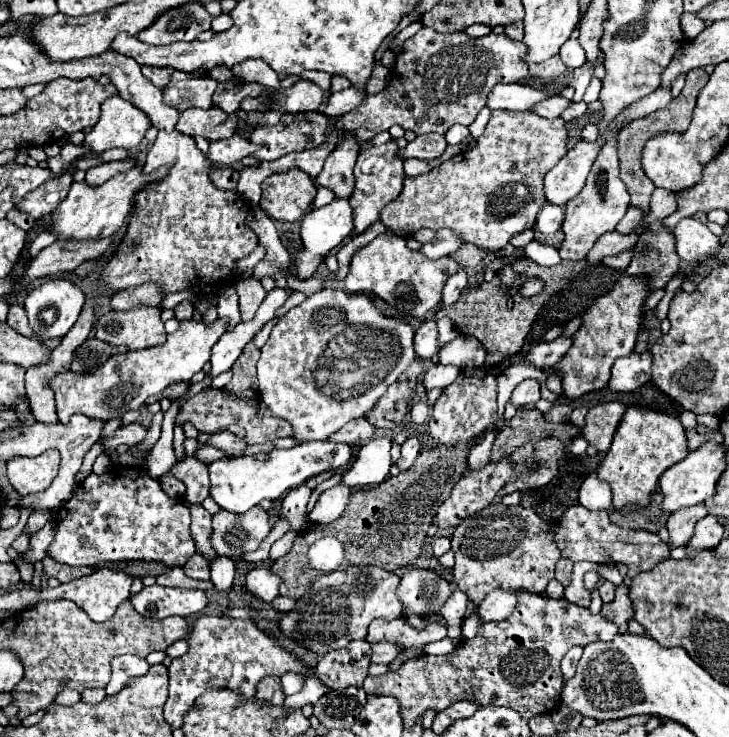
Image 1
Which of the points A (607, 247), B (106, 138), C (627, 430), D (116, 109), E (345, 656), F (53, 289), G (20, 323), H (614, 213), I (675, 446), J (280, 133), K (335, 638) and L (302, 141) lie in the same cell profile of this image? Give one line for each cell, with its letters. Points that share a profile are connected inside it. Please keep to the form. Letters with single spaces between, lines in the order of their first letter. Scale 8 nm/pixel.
A
B D
C I
E
F
G
H
J L
K

